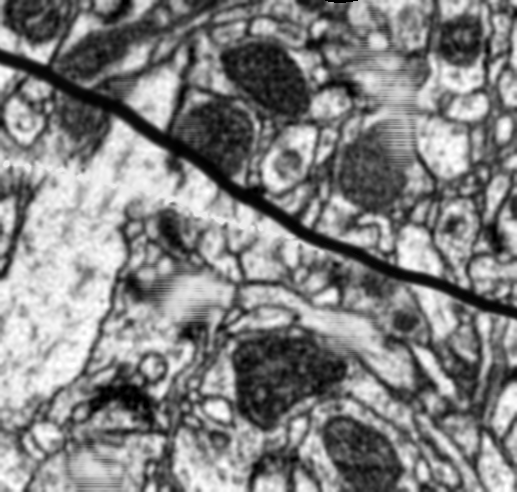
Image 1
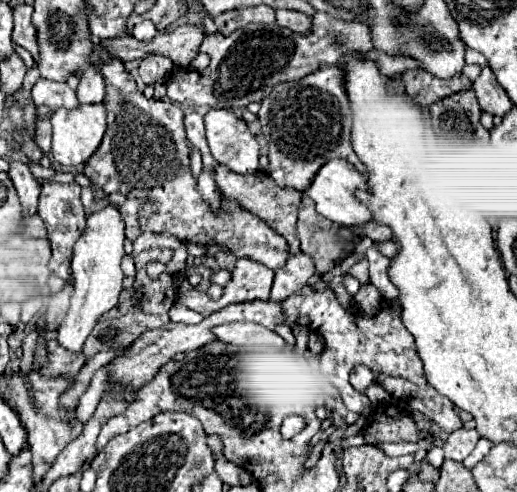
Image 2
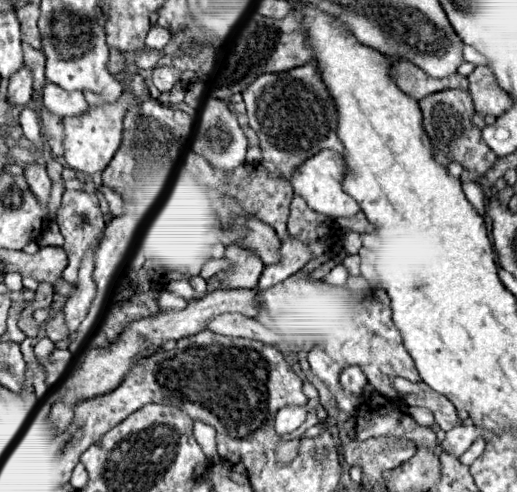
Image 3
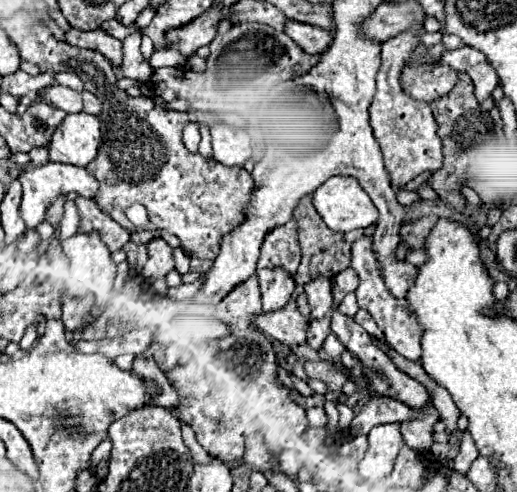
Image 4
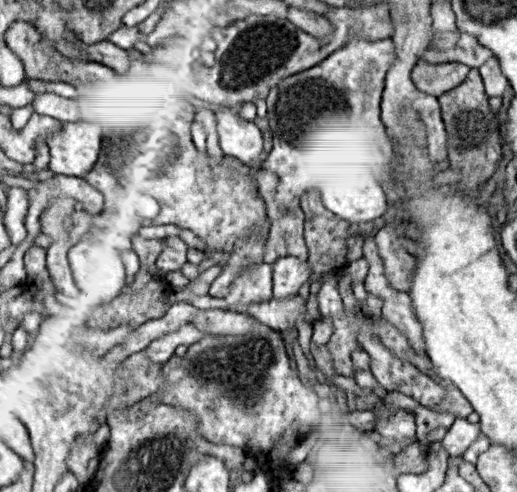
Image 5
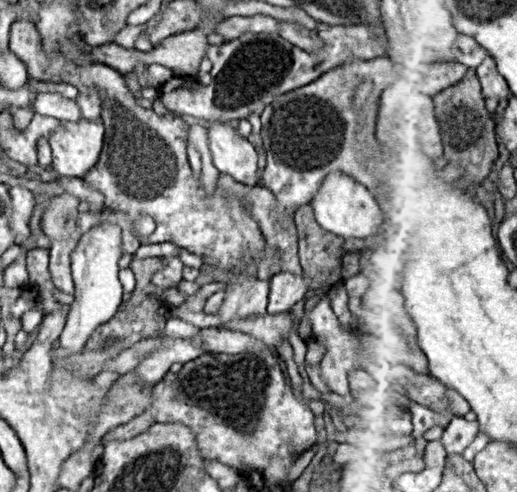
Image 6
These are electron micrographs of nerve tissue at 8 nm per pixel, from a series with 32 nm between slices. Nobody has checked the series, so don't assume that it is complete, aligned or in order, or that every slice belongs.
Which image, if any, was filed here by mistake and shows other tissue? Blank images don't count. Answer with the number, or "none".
none

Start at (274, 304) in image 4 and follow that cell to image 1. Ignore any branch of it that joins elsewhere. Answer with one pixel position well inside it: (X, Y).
(210, 245)

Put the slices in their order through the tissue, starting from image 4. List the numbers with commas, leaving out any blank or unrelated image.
4, 5, 6, 2, 1, 3

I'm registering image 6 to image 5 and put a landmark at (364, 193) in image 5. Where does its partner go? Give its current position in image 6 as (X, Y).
(359, 212)

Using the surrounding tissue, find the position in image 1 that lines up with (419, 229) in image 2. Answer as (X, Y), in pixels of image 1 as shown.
(96, 210)

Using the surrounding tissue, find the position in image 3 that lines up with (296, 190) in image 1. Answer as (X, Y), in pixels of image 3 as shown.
(209, 164)

